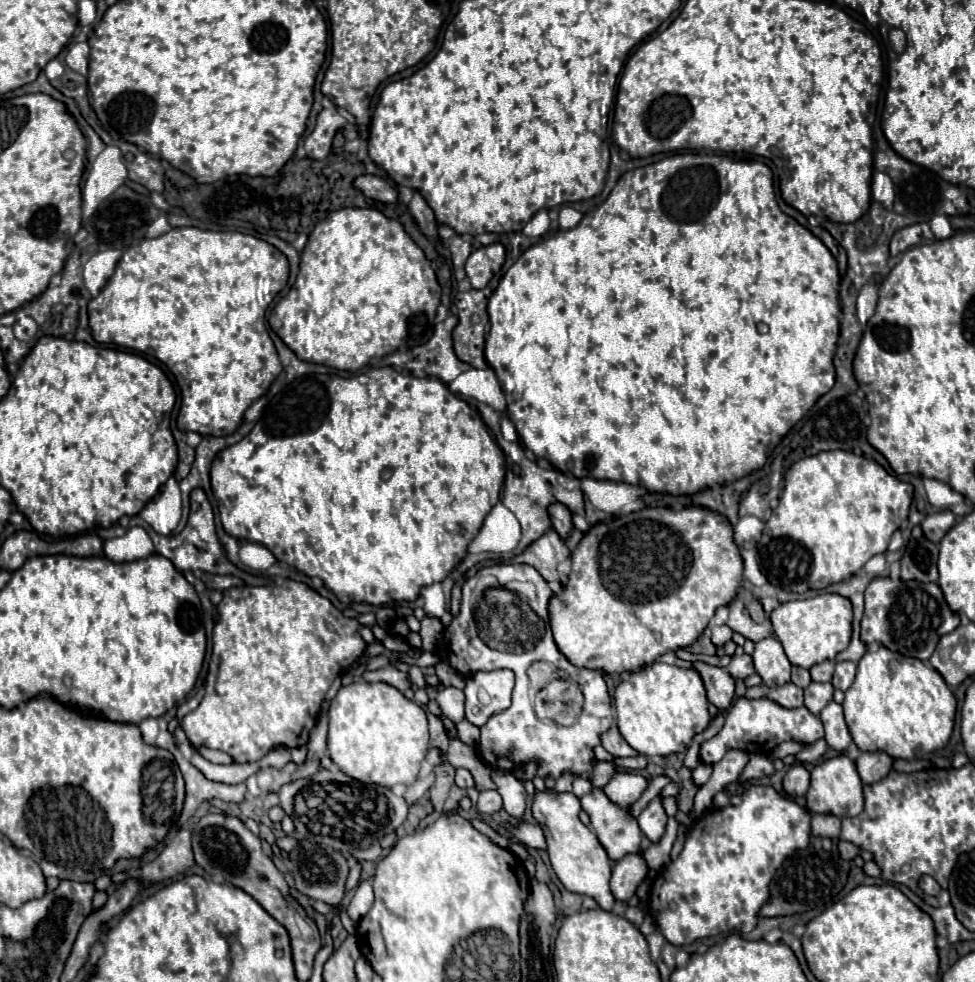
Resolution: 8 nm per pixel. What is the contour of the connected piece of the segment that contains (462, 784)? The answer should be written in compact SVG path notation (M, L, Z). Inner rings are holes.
M457 768L457 770L455 770L455 784L457 784L459 788L471 788L471 786L475 786L471 772L465 770L465 768Z

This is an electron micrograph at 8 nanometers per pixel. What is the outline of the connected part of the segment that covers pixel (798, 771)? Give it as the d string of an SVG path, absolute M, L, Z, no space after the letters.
M803 764L791 766L791 770L783 778L783 790L789 796L805 796L807 788L809 788L809 772L807 772L807 768Z

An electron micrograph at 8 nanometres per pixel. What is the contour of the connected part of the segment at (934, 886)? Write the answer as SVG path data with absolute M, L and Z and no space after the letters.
M923 876L921 882L919 882L919 886L921 886L921 890L923 890L925 894L929 894L929 896L939 896L939 892L941 892L941 886L939 886L931 876Z

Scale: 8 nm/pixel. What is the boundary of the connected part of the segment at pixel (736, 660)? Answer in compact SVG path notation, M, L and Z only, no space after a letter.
M741 654L741 656L733 656L731 658L731 664L727 666L727 670L729 670L729 674L737 680L745 680L747 676L751 676L753 672L755 672L755 666L753 666L753 660L751 660L751 656L747 656L747 654Z

